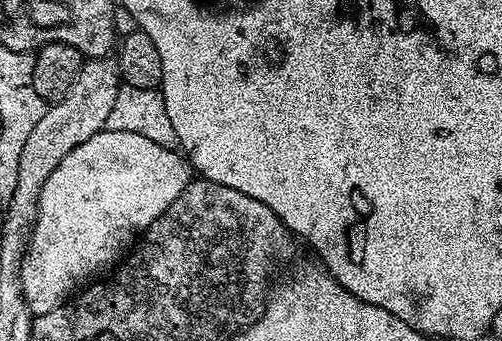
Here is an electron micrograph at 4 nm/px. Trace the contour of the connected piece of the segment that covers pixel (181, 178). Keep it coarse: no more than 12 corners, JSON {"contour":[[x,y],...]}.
{"contour":[[103,131],[43,182],[21,289],[66,303],[169,209],[186,157]]}

